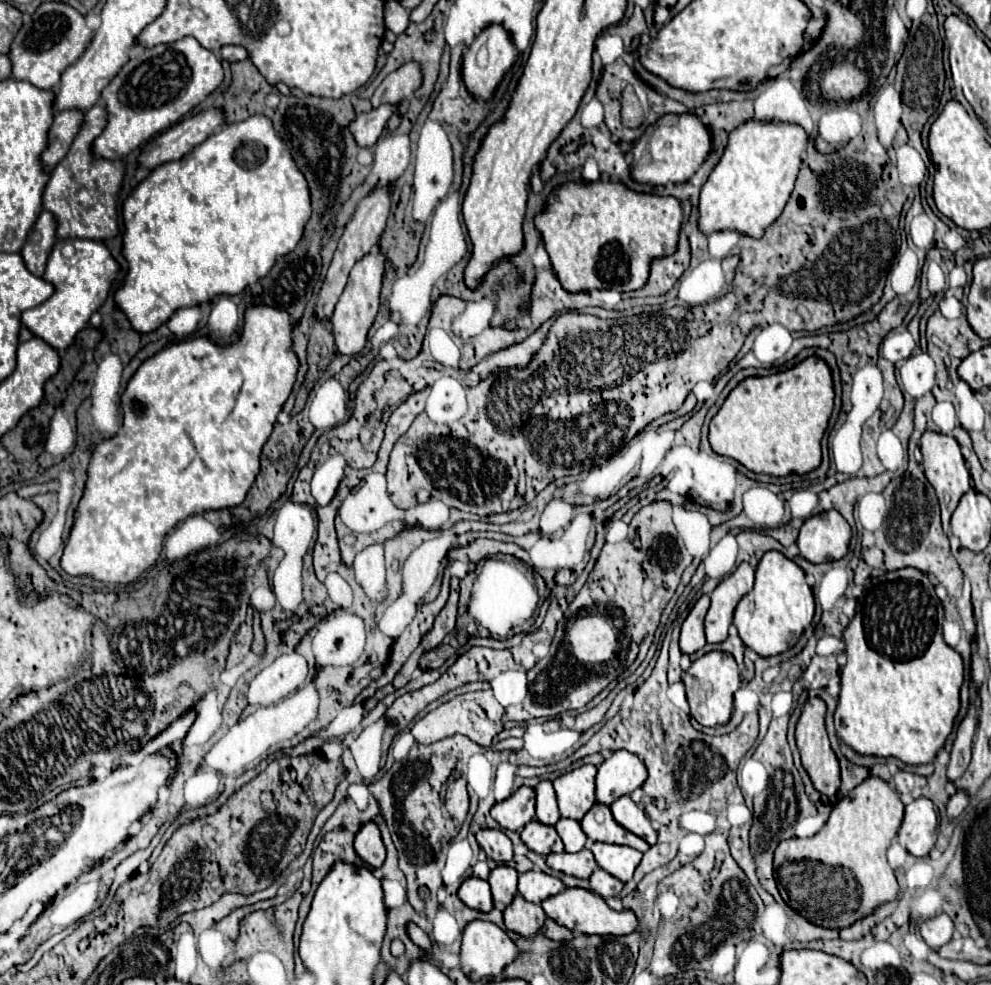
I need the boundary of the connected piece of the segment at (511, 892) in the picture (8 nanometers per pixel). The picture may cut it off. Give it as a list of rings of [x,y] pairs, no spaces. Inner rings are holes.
[[[499,864],[497,868],[491,870],[487,882],[491,886],[491,894],[493,894],[495,904],[509,906],[513,902],[513,898],[517,896],[515,880],[517,880],[517,870],[507,864]]]

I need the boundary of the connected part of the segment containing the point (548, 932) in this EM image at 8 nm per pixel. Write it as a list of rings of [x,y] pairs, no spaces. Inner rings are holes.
[[[545,920],[545,926],[543,926],[543,934],[549,938],[549,940],[571,940],[573,938],[573,934],[567,930],[567,928],[563,928],[563,926],[559,926],[559,924],[555,924],[553,920]]]

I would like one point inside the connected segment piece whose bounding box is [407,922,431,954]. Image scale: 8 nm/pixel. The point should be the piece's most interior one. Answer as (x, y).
(418, 937)

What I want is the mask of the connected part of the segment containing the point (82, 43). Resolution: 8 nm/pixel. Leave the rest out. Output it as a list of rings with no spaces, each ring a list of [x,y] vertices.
[[[47,2],[41,4],[35,14],[25,18],[23,28],[11,44],[11,62],[13,78],[27,80],[41,90],[53,90],[59,86],[59,78],[67,66],[71,66],[91,42],[91,30],[85,24],[85,18],[69,4]]]

